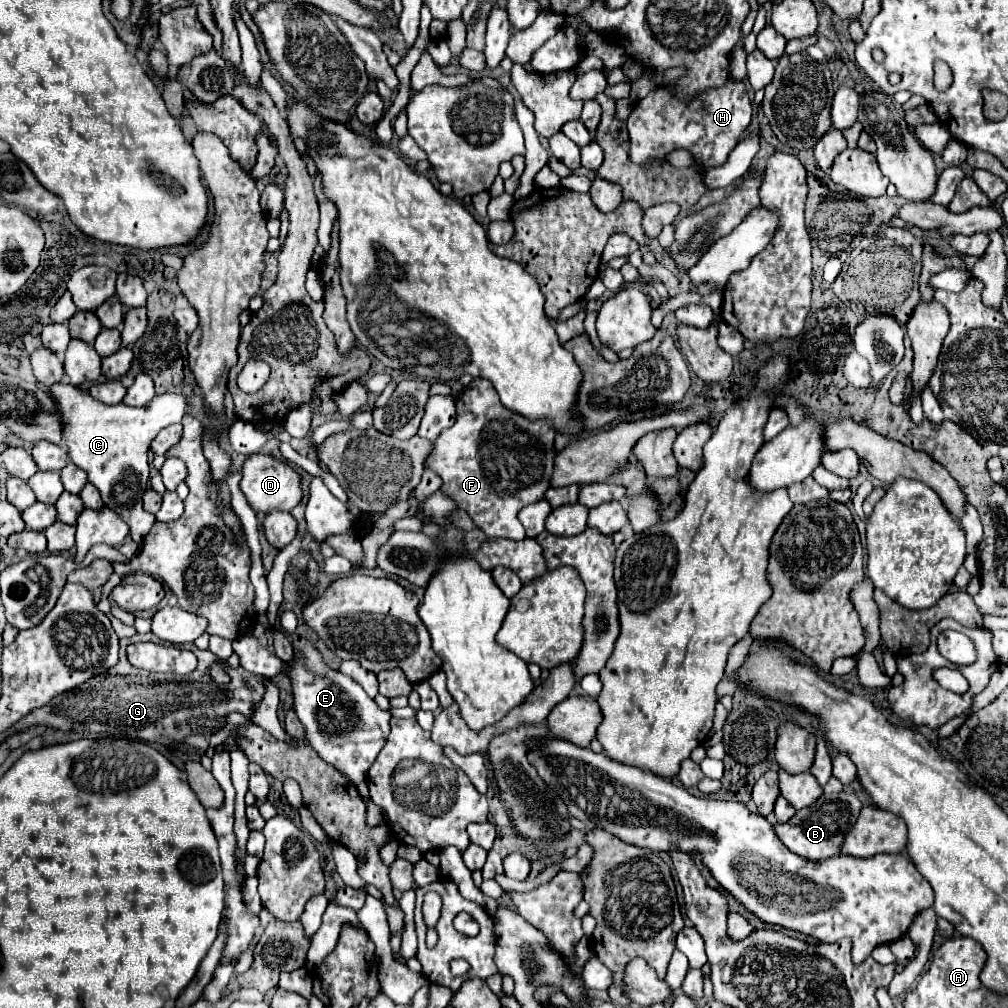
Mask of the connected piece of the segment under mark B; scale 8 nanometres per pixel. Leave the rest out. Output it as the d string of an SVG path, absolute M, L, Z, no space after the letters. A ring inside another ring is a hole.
M843 791L839 795L825 793L815 805L797 811L795 817L789 819L787 823L773 823L773 827L775 827L777 837L789 851L793 851L809 861L823 861L823 859L829 859L839 853L845 833L857 821L861 807L863 807L863 803L859 801L857 793L853 793L853 791Z

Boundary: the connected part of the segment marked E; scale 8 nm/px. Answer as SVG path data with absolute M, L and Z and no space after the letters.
M307 637L295 639L295 659L291 661L289 675L293 679L295 711L307 729L313 749L353 783L365 781L369 767L387 741L391 715L381 711L357 681L329 669Z

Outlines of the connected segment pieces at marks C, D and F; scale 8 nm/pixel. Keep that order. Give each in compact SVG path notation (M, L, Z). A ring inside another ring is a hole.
M59 383L51 387L51 395L59 403L59 413L65 423L63 433L69 459L87 473L89 483L101 493L105 507L115 509L129 525L131 539L141 543L155 523L155 515L145 513L141 499L151 477L149 445L161 429L181 423L187 399L183 395L165 393L155 395L147 407L129 407L125 403L109 407L95 401L89 393L81 393L75 387L61 387Z
M255 453L255 455L247 457L247 461L243 465L241 489L243 489L249 505L261 513L269 513L273 509L291 511L303 499L299 471L295 471L295 467L291 467L289 463L275 459L273 455L263 455L263 453Z
M473 379L455 403L457 421L435 441L427 467L441 477L441 493L465 509L475 527L487 537L521 541L525 539L525 529L517 513L525 505L541 501L549 489L555 459L553 427L547 421L527 421L517 413L509 413L499 405L487 379Z

